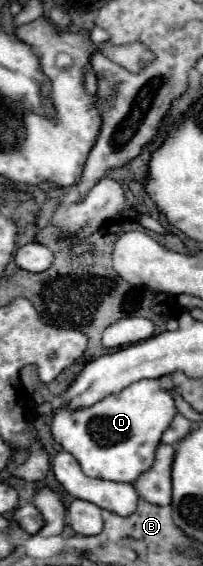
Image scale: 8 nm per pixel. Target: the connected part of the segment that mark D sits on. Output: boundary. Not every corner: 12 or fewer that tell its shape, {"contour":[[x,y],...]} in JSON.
{"contour":[[158,378],[50,430],[86,476],[134,484],[176,412]]}

